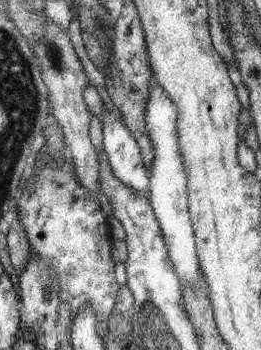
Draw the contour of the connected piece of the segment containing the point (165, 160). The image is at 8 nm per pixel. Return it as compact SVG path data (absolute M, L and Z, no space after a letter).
M156 82L150 83L150 95L146 102L144 124L148 137L152 140L154 159L148 168L150 183L149 202L155 212L156 219L162 226L163 235L166 237L167 246L170 248L171 262L179 274L182 283L193 288L202 278L201 263L198 258L197 242L195 239L194 221L190 214L190 197L187 195L187 184L190 176L183 162L183 155L179 144L179 109L171 97L159 87Z

